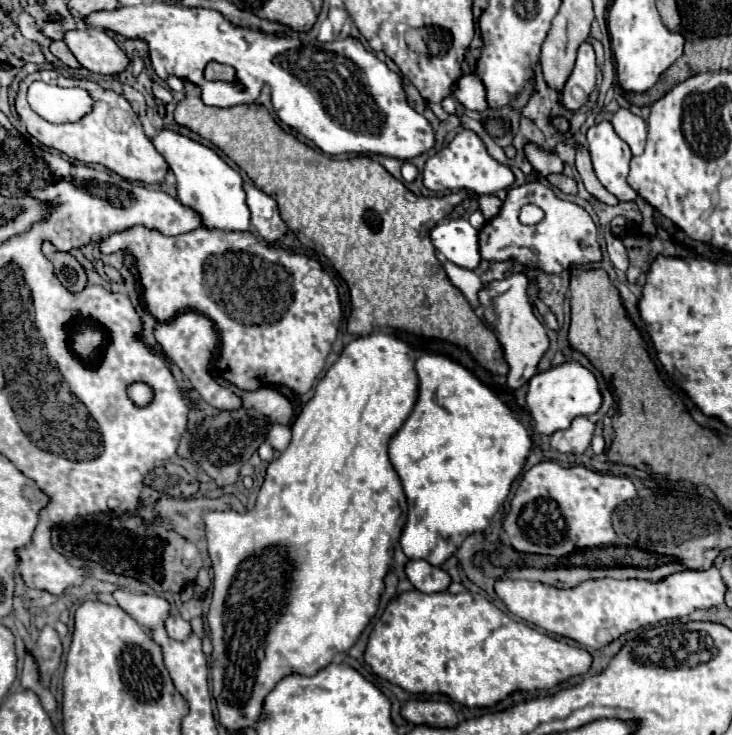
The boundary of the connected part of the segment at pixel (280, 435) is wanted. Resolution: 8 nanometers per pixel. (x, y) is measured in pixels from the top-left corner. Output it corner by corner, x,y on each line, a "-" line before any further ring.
276,425
272,427
272,431
268,433
268,443
276,449
276,451
284,451
290,443
290,427
286,425

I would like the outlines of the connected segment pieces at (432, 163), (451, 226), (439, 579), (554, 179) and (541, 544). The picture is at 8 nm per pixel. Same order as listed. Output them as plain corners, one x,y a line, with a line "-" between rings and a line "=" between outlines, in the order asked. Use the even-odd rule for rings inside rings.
462,129
444,149
440,149
436,155
432,155
428,159
422,179
424,179
424,185
432,191
466,189
466,191
476,191
478,195
490,195
490,193
498,191
498,185
496,185
498,173
506,173
506,167
496,163
494,159
490,159
484,143
480,141
480,137
476,133
-
492,173
494,173
494,187
492,187
=
448,219
432,229
430,239
444,259
464,269
476,269
482,261
478,231
466,219
=
422,559
408,561
404,571
406,571
406,577
410,579
410,583
414,585
414,589
418,589
422,593
446,591
450,585
450,577
440,567
432,567
=
558,173
558,175
548,175
548,181
550,185
558,187
562,193
566,195
576,195
578,193
578,187
576,187
576,181
564,173
=
542,461
528,469
510,501
504,531
516,551
542,555
568,555
582,547
606,547
616,541
612,511
622,501
636,495
628,477
602,475
588,467
562,467
556,461

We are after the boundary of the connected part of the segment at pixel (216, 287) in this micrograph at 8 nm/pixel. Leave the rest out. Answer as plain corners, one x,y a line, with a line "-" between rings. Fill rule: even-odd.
130,227
122,233
110,233
108,237
102,237
96,247
104,255
124,249
132,253
142,279
144,303
156,321
168,321
176,313
188,309
210,317
220,333
220,359
216,367
220,369
222,377
236,387
244,391
256,391
266,385
284,385
298,395
304,395
312,389
316,377
322,373
342,319
340,295
332,277
322,277
322,281
312,287
304,285
308,271
320,267
318,261
306,257
304,253
294,253
264,243
250,231
220,231
208,227
176,237
168,237
146,227

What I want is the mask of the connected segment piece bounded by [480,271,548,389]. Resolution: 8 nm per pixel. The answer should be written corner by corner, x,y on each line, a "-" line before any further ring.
524,271
514,273
502,281
494,281
490,287
480,291
480,303
484,307
484,321
488,327
492,327
498,333
498,339
504,347
504,357
510,365
508,371
508,387
518,389
524,383
530,381
532,375
536,375
538,361
548,349
548,337
544,325
534,317
532,305
528,301
528,285
530,279

